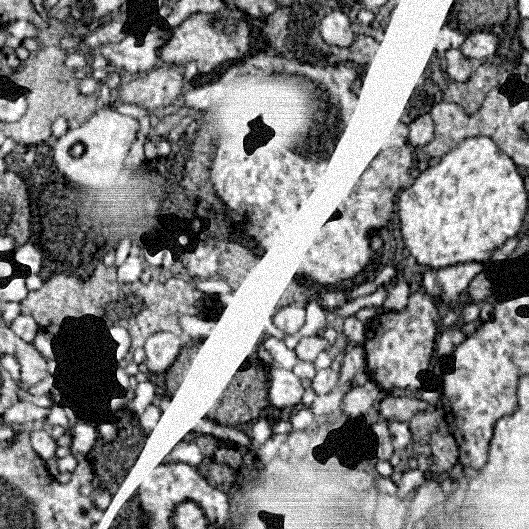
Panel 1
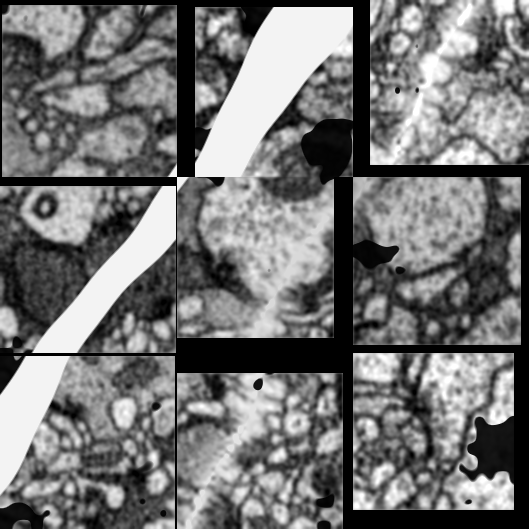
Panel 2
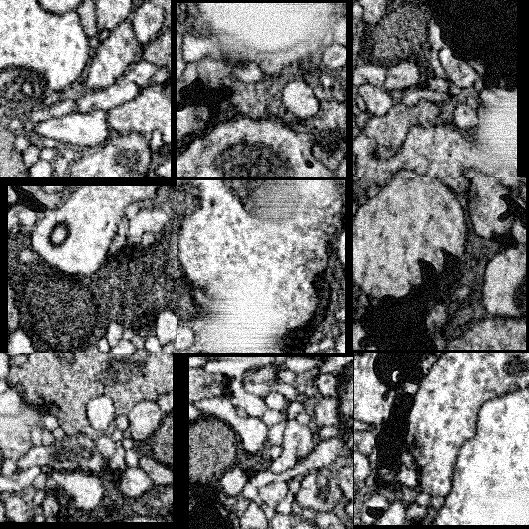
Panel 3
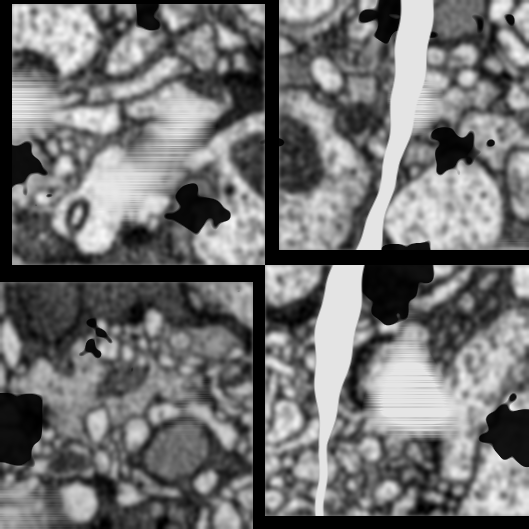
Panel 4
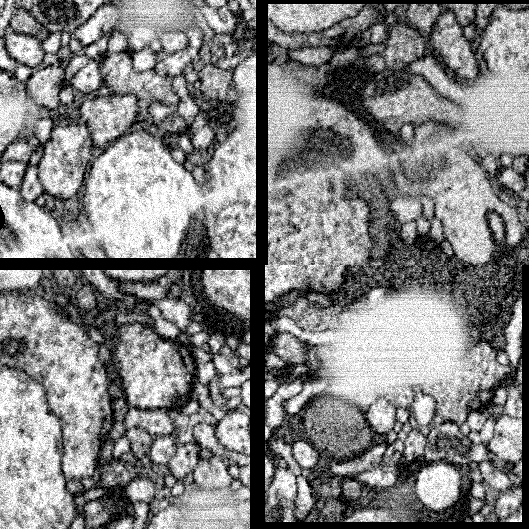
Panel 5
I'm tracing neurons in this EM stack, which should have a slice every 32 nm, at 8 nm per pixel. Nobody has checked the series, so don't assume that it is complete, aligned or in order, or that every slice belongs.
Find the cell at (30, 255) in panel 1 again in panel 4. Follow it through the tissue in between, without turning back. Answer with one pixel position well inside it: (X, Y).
(10, 342)

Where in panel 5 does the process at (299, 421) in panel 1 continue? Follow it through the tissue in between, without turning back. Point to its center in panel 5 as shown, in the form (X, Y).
(232, 431)

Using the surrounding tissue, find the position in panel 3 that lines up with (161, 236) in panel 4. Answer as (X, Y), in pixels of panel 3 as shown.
(156, 253)

